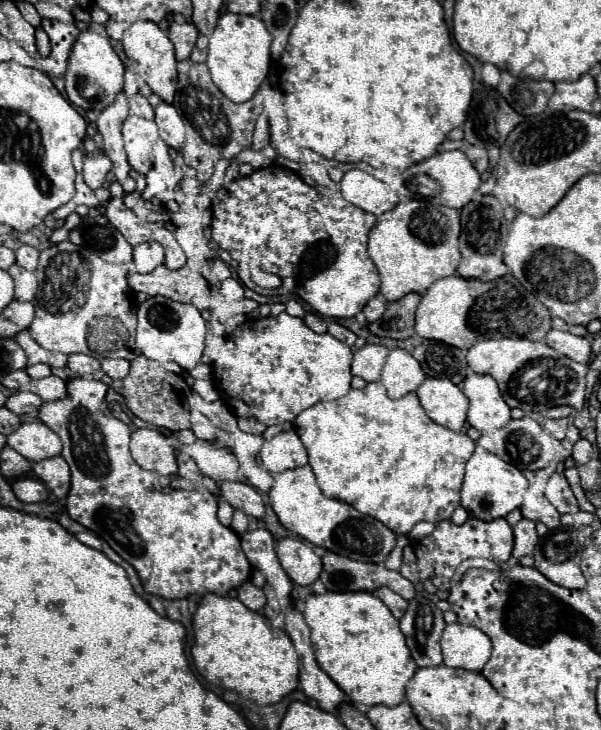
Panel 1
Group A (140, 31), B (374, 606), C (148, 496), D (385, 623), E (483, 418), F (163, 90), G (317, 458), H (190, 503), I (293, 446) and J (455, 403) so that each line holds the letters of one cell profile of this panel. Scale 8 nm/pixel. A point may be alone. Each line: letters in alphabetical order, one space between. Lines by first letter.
A F
B D
C H
E
G
I
J

